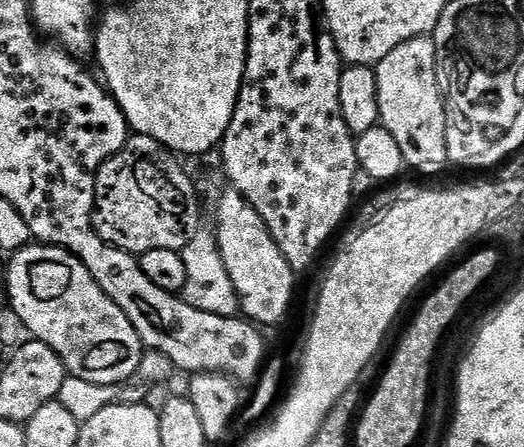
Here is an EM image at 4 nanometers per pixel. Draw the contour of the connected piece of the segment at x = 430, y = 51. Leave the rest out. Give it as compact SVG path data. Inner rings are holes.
M431 35L410 38L402 42L402 46L394 46L375 69L380 124L394 134L405 165L424 172L442 171L448 164L448 127L436 73L436 47Z

